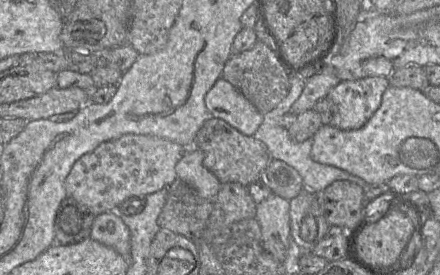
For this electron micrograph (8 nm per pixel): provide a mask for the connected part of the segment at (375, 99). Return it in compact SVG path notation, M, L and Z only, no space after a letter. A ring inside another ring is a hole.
M383 76L341 81L326 96L333 104L332 125L341 130L356 130L364 126L380 107L383 93L389 86L388 78Z

